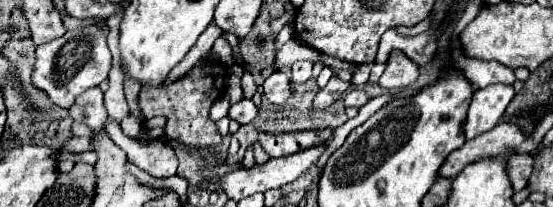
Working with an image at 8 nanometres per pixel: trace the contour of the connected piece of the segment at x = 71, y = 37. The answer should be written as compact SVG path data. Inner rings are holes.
M90 24L90 26L80 26L76 30L66 30L62 38L38 46L34 74L32 74L34 86L44 90L54 104L70 108L78 94L98 86L108 76L112 68L112 52L106 44L108 32L110 28L106 24L104 26Z

